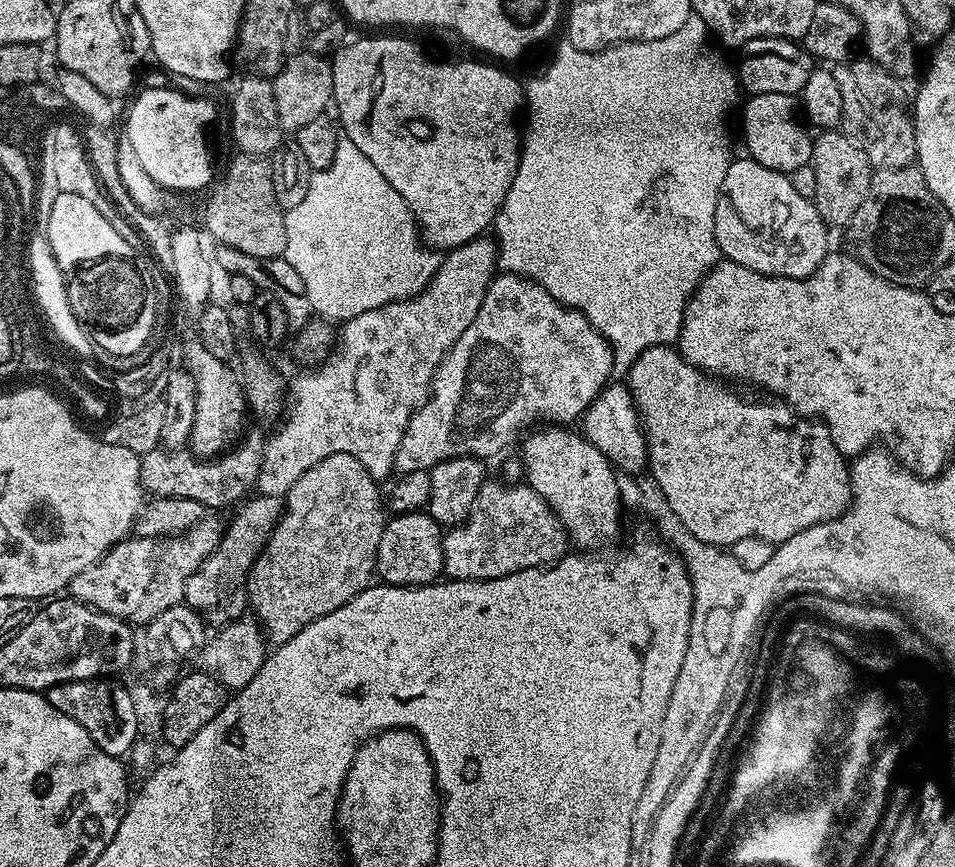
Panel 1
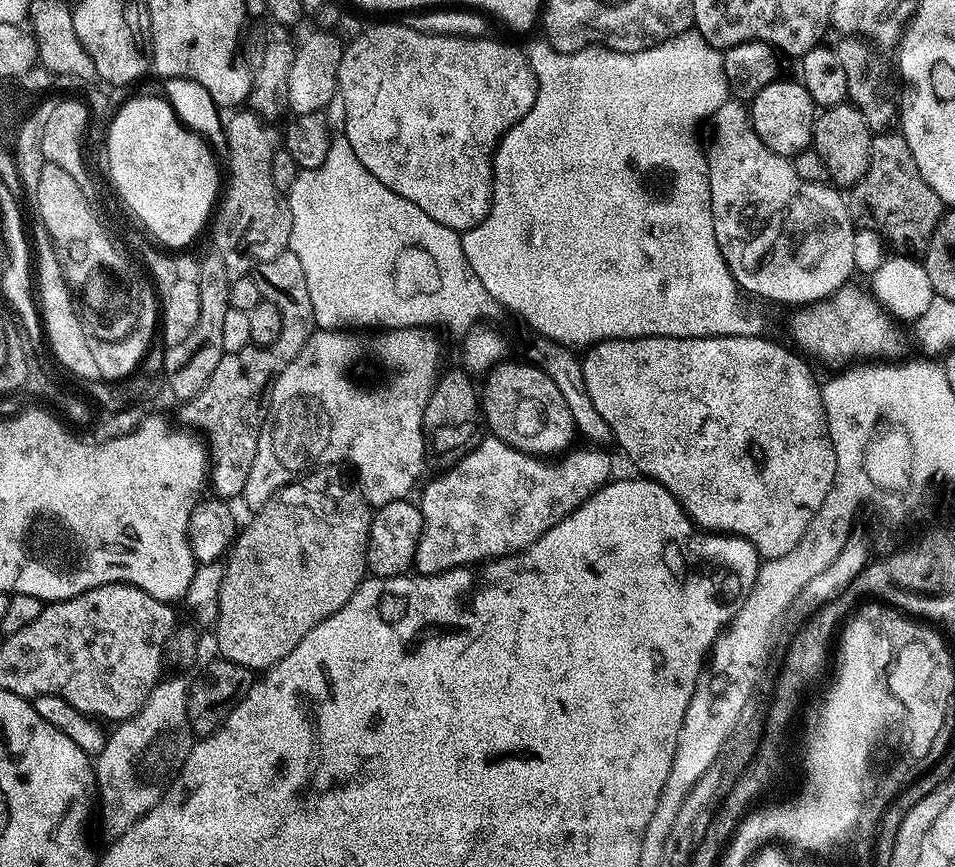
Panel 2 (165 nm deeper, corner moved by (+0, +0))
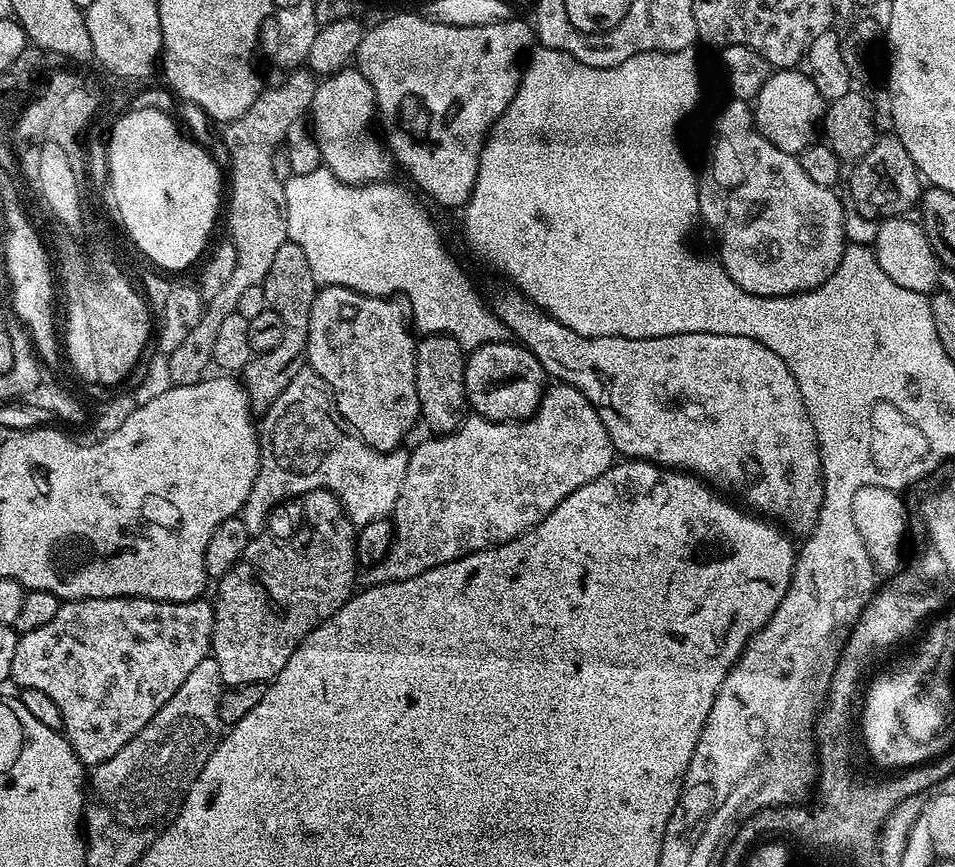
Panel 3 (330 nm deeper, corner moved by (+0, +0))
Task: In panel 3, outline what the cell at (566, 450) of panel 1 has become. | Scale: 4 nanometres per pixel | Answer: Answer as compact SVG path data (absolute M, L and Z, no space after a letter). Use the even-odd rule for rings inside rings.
M516 342L473 348L465 362L465 394L471 411L485 420L526 420L544 397L546 373L534 354Z

